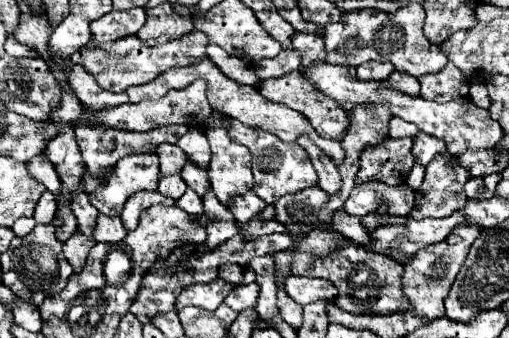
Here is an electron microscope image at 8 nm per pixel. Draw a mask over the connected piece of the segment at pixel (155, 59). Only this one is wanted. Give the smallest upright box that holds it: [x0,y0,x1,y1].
[71,30,209,92]

